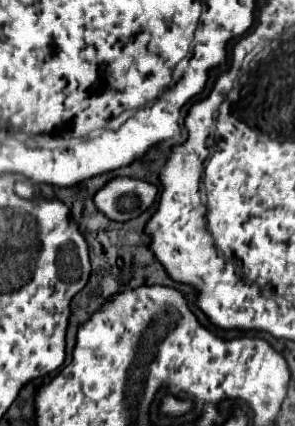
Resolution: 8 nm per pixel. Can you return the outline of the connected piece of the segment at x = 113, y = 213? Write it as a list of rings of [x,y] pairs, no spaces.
[[[114,177],[96,191],[94,205],[112,221],[130,221],[154,203],[156,193],[158,189],[142,179]]]

